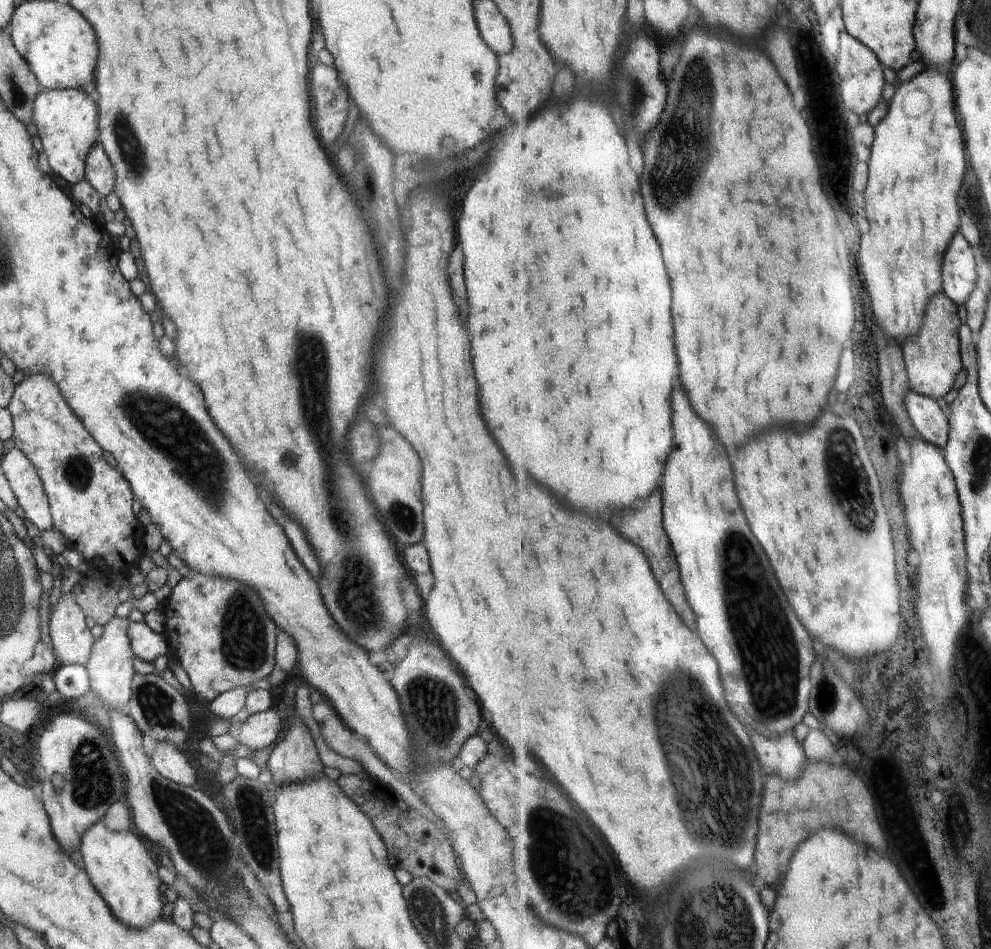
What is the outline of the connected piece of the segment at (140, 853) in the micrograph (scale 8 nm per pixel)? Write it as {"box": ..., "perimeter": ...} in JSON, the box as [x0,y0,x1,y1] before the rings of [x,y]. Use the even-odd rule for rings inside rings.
{"box":[80,820,164,928],"perimeter":[[[101,820],[81,834],[80,852],[85,871],[110,912],[130,928],[148,928],[162,916],[164,884],[158,877],[158,864],[148,854],[146,844],[135,830],[111,831]]]}

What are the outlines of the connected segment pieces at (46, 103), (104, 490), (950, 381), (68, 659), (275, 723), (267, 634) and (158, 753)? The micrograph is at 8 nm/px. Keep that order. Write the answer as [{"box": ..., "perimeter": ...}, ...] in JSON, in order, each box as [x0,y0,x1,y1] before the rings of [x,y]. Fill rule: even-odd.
[{"box":[32,88,99,186],"perimeter":[[[73,88],[48,89],[34,100],[32,122],[36,124],[48,164],[55,174],[72,186],[85,180],[86,156],[99,141],[98,111],[96,100],[93,101],[86,92]]]},{"box":[7,374,145,576],"perimeter":[[[47,374],[25,376],[22,382],[15,386],[14,394],[7,409],[10,411],[13,418],[13,439],[15,447],[18,450],[21,450],[28,457],[28,460],[34,464],[34,468],[36,468],[38,476],[40,476],[42,480],[44,492],[48,497],[53,518],[53,527],[64,536],[66,547],[71,550],[76,550],[81,554],[84,558],[85,565],[90,565],[94,562],[94,564],[98,564],[100,568],[112,568],[112,570],[102,570],[104,574],[111,572],[110,575],[116,573],[129,576],[131,570],[138,567],[135,563],[140,562],[145,555],[145,550],[143,548],[145,526],[138,520],[137,515],[134,514],[135,509],[132,505],[132,502],[134,502],[135,499],[134,494],[132,494],[132,490],[130,490],[130,486],[128,486],[128,483],[124,480],[122,473],[117,468],[108,465],[108,462],[104,459],[104,450],[100,448],[98,442],[96,442],[88,430],[84,428],[82,421],[74,414],[74,412],[72,412],[70,406],[66,404],[62,393],[58,390],[58,386],[54,384],[54,381]]]},{"box":[903,292,965,398],"perimeter":[[[946,292],[934,300],[934,308],[930,307],[929,315],[926,316],[926,328],[922,328],[920,336],[910,336],[903,346],[905,352],[910,382],[913,390],[928,396],[928,398],[945,398],[958,380],[958,374],[965,369],[962,360],[962,320],[958,314],[958,305]]]},{"box":[49,594,94,666],"perimeter":[[[61,594],[52,606],[49,634],[52,640],[54,657],[61,666],[79,664],[86,666],[94,637],[86,625],[86,616],[78,604],[74,604],[74,594]]]},{"box":[236,709,282,751],"perimeter":[[[271,709],[251,714],[243,722],[236,740],[250,751],[268,748],[276,742],[282,729],[281,722],[279,714]]]},{"box":[162,570,278,702],"perimeter":[[[190,570],[188,576],[181,578],[176,586],[171,589],[171,598],[166,604],[162,605],[162,611],[165,616],[163,633],[168,641],[170,652],[179,661],[180,666],[186,671],[191,686],[193,687],[191,692],[194,692],[200,700],[210,702],[216,700],[220,694],[234,690],[234,688],[250,686],[250,684],[254,684],[254,682],[258,682],[258,680],[264,680],[264,678],[268,679],[270,673],[274,670],[274,666],[276,666],[276,634],[278,634],[276,628],[278,628],[278,626],[276,626],[274,620],[270,620],[270,616],[266,614],[260,596],[258,596],[254,590],[250,590],[248,586],[238,584],[236,580],[226,580],[226,578],[220,578],[220,576],[208,576],[208,574],[200,574],[200,572],[196,572],[196,570]]]},{"box":[152,741,196,787],"perimeter":[[[169,741],[156,742],[152,757],[154,768],[166,780],[185,787],[196,787],[196,772],[184,753]]]}]

